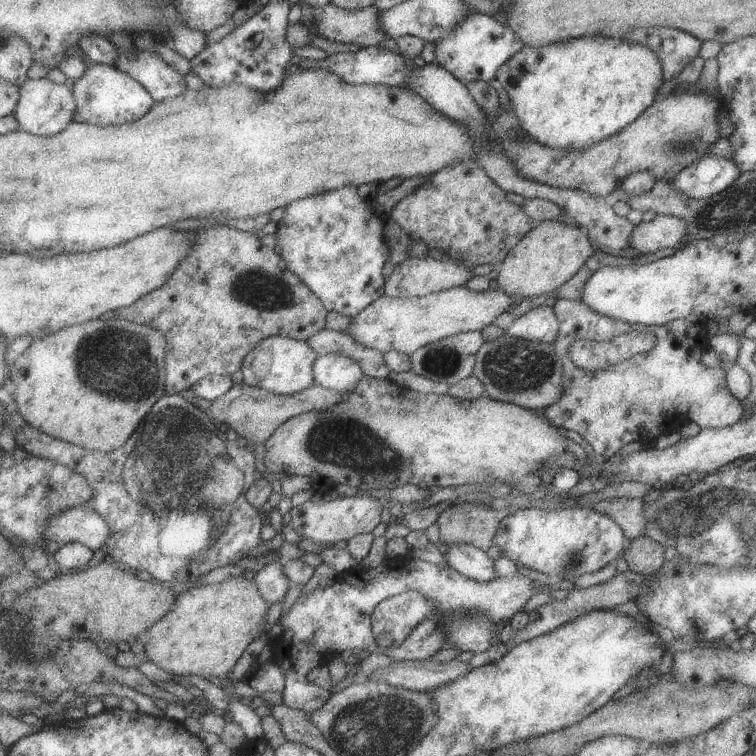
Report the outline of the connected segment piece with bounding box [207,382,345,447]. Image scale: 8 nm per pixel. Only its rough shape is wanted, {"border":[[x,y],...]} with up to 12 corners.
{"border":[[245,382],[207,412],[253,447],[300,414],[341,404],[319,384],[294,395]]}

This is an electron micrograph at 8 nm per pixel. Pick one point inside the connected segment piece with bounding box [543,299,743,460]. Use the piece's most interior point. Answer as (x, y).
(651, 393)

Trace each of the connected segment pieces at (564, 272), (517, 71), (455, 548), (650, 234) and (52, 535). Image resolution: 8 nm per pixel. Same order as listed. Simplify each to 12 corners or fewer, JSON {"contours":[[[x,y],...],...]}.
{"contours":[[[541,221],[501,264],[519,298],[550,295],[594,253],[585,230]],[[603,35],[526,45],[498,71],[528,136],[583,151],[663,82]],[[443,544],[463,576],[495,580],[495,561],[473,544]],[[655,215],[633,226],[629,248],[639,254],[675,247],[683,220]],[[85,505],[55,516],[46,544],[105,551],[111,526]]]}

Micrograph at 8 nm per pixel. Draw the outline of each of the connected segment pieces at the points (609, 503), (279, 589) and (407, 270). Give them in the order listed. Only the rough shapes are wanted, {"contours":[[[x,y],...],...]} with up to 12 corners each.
{"contours":[[[639,499],[600,500],[593,512],[617,523],[627,540],[643,535]],[[283,560],[268,562],[255,574],[270,604],[283,602],[292,580]],[[410,257],[387,276],[385,295],[424,297],[473,276],[462,260]]]}

